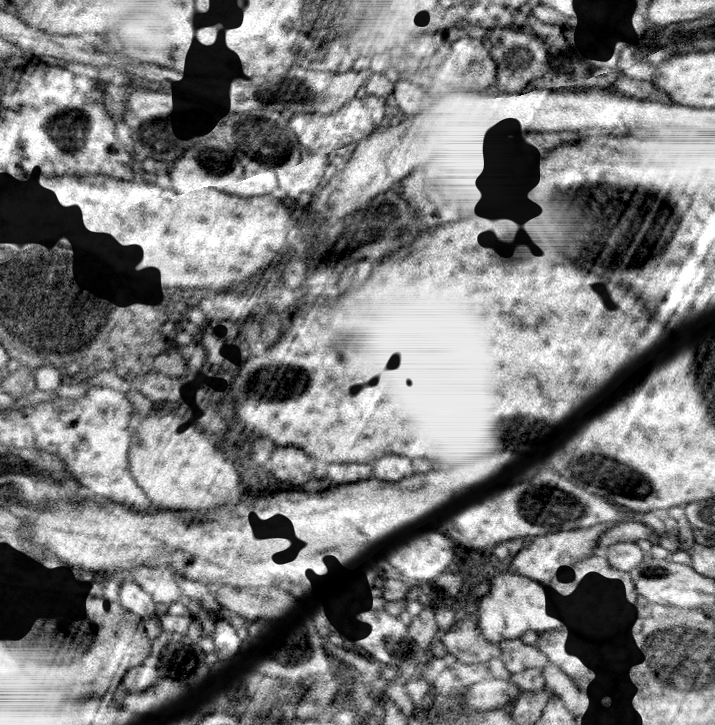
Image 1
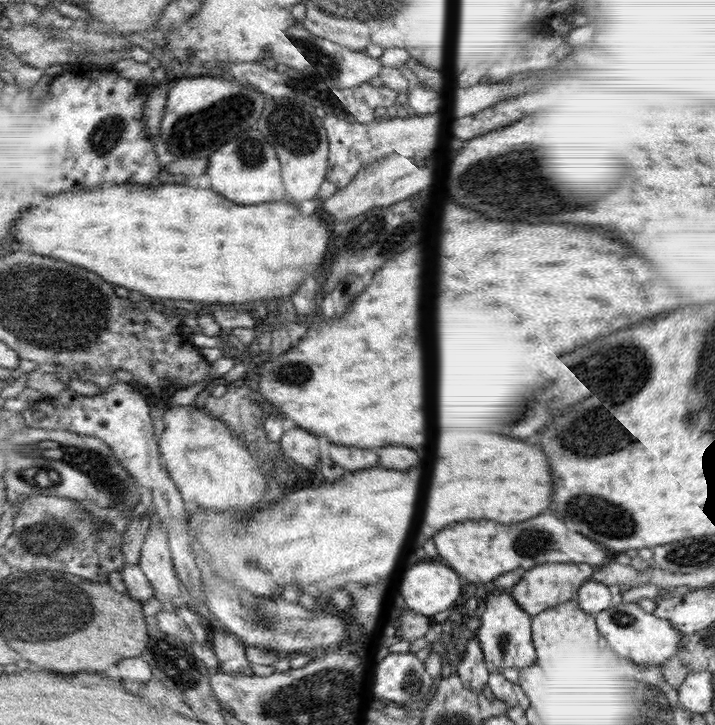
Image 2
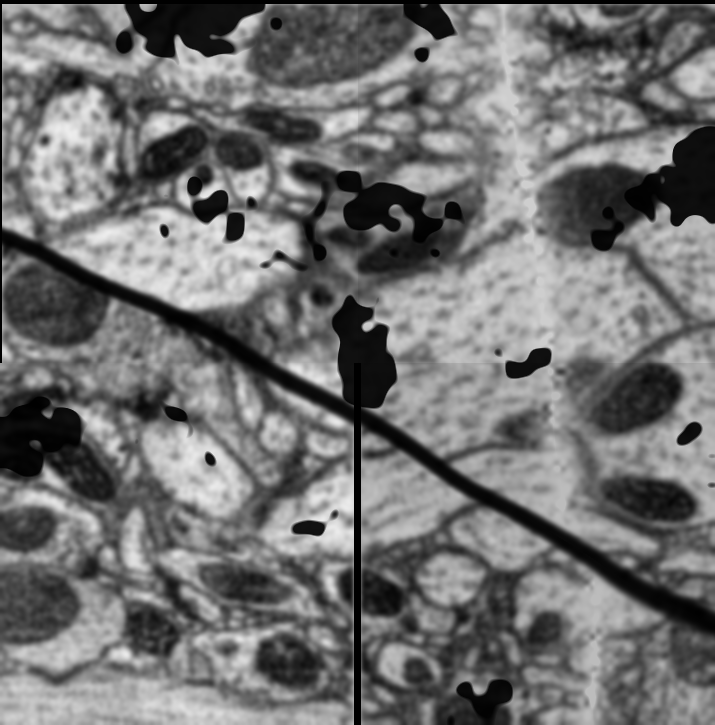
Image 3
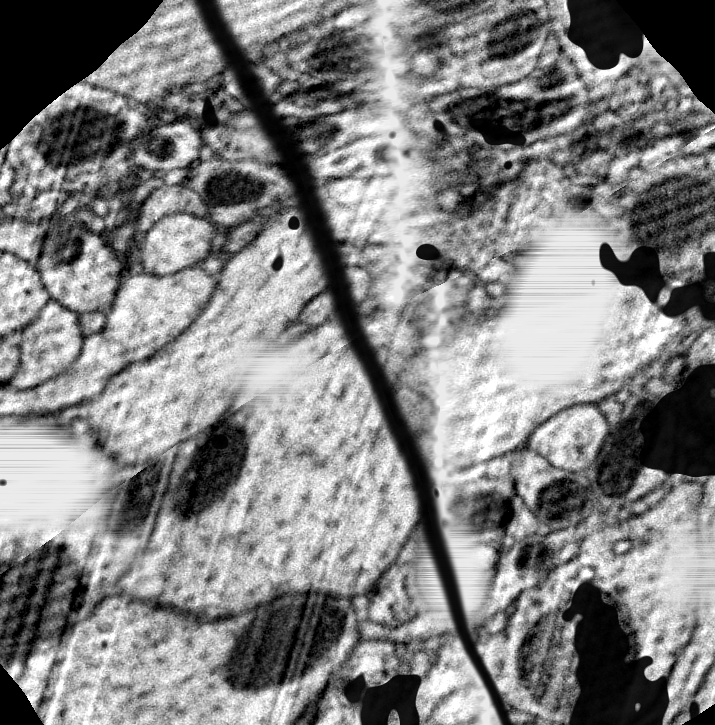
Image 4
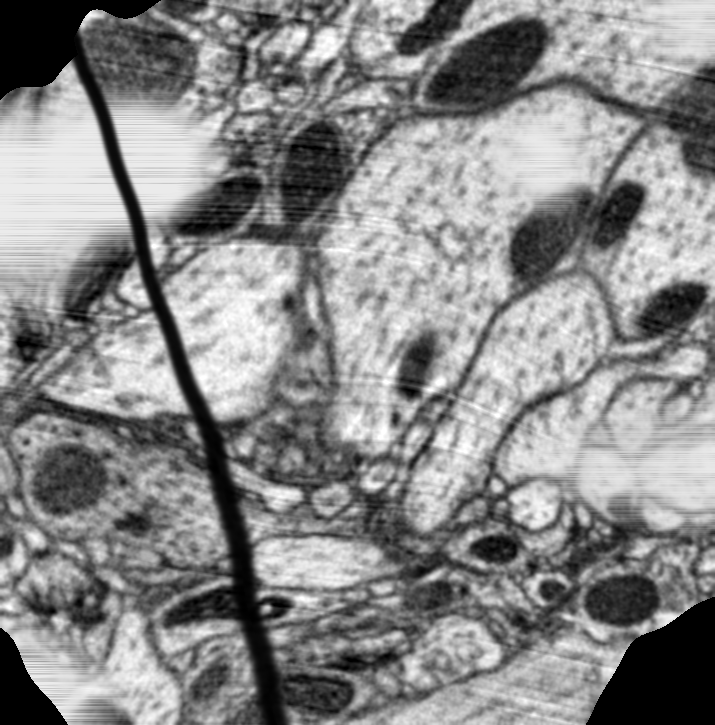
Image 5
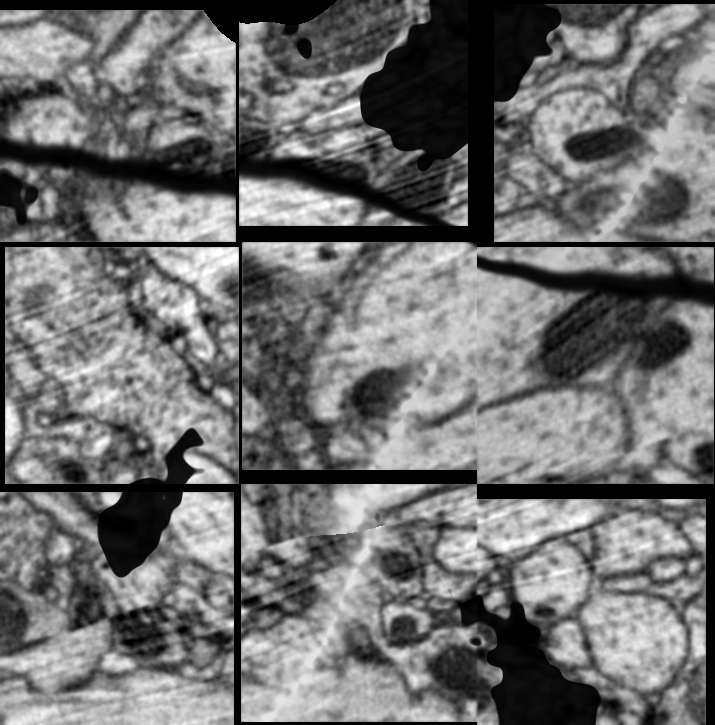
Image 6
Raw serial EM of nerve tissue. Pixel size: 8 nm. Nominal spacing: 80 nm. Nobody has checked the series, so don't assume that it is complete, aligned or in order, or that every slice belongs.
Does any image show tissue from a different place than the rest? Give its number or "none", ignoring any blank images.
none

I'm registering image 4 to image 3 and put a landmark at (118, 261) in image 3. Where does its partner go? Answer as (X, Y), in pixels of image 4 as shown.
(642, 318)

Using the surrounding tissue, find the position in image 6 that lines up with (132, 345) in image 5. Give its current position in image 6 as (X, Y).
(155, 198)

